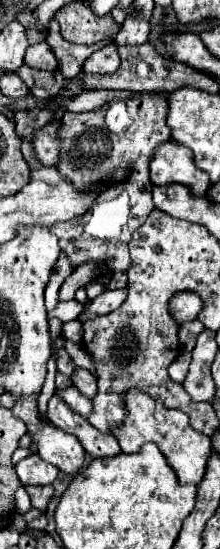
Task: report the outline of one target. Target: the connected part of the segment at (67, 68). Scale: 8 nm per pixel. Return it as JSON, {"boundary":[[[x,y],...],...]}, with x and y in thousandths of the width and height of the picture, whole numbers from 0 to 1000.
{"boundary":[[[232,35],[232,49],[223,49],[223,64],[214,64],[214,82],[268,104],[268,126],[277,126],[277,133],[295,140],[350,140],[377,129],[377,111],[441,89],[459,89],[459,86],[482,84],[500,77],[482,75],[423,84],[314,78],[314,75],[295,75],[277,67],[268,42],[250,42],[250,35]]]}

